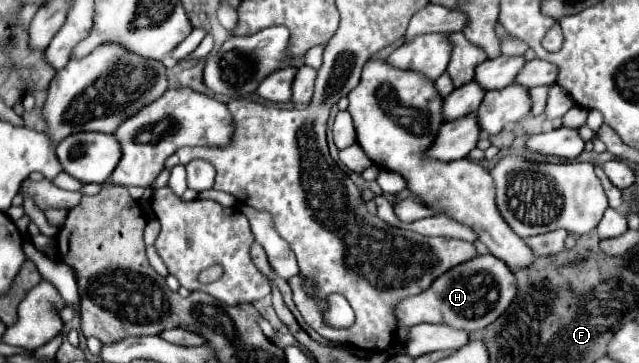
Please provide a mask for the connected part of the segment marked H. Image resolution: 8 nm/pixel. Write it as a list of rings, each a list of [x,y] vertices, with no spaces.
[[[479,254],[469,262],[461,262],[449,268],[425,292],[403,298],[395,306],[397,328],[411,328],[415,324],[429,322],[429,324],[447,324],[471,334],[495,322],[513,302],[515,294],[517,294],[517,280],[515,274],[509,270],[509,266],[505,266],[505,262],[501,262],[493,254],[483,256]]]

